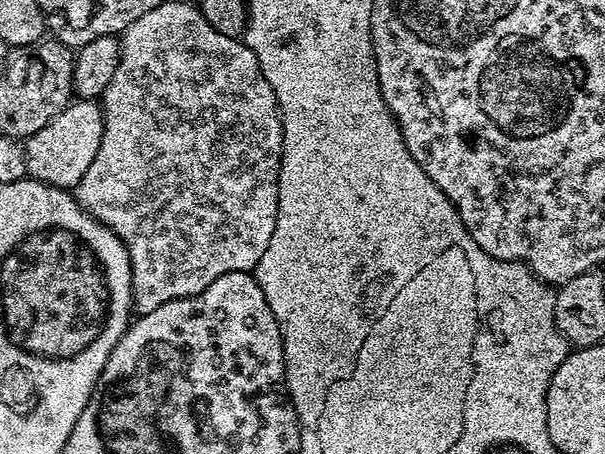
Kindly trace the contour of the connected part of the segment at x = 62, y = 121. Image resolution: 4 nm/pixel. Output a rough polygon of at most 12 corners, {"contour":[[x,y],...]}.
{"contour":[[78,99],[25,140],[26,174],[77,188],[104,137],[101,102]]}

